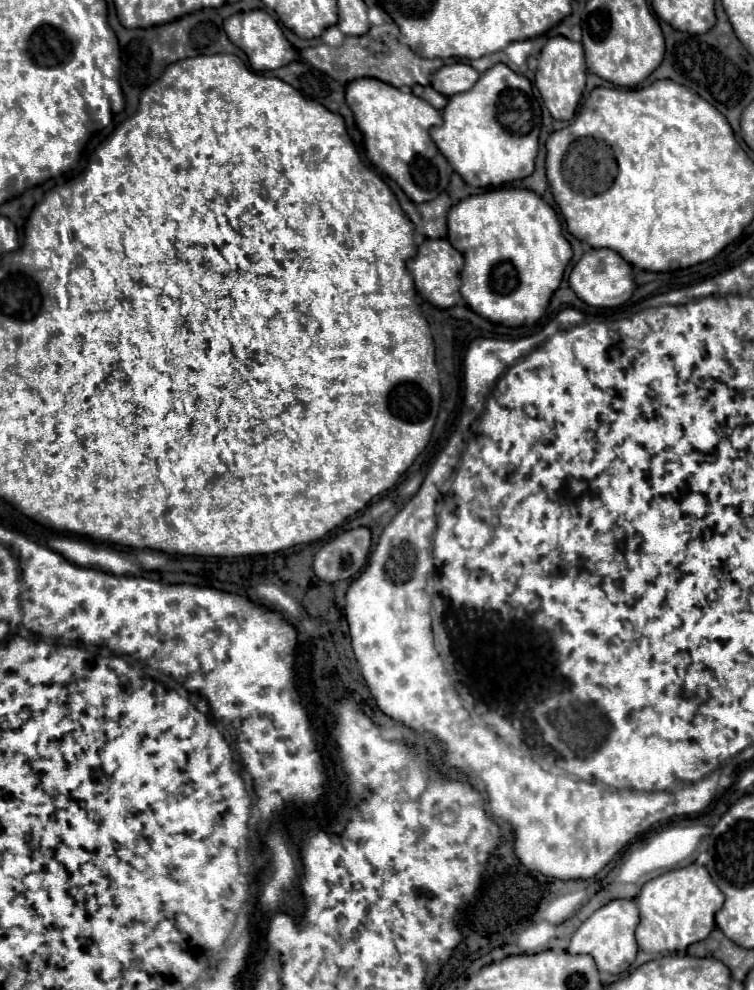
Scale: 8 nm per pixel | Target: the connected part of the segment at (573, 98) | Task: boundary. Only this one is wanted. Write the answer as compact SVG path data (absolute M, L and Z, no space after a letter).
M565 36L549 38L539 54L539 66L535 72L535 86L541 94L547 110L551 112L551 116L555 120L573 120L577 104L579 104L583 90L585 90L585 76L587 76L587 68L585 68L585 60L583 60L581 42L573 42Z

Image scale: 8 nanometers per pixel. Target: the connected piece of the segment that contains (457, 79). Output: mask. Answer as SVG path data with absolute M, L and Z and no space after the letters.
M451 64L451 66L443 66L431 76L431 86L445 96L453 96L469 90L477 80L479 80L479 72L469 64Z

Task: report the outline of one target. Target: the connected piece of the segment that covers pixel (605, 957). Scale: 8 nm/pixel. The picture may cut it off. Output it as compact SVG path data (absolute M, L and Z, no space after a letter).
M611 900L609 904L595 910L577 928L567 950L571 954L591 954L601 972L621 974L633 964L635 954L637 954L637 942L635 942L637 922L639 922L639 908L635 900Z

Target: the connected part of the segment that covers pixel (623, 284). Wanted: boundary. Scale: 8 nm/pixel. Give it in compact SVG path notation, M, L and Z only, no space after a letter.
M601 248L601 250L589 250L581 256L581 260L571 270L569 286L589 306L619 308L631 298L635 290L635 280L633 280L633 270L629 262L625 262L615 250Z

